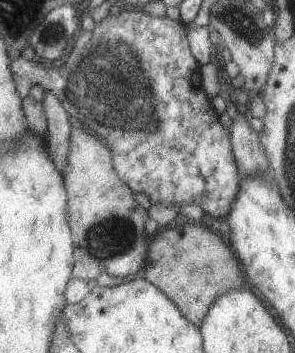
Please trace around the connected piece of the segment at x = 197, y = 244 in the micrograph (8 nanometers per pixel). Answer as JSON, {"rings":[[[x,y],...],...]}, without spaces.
{"rings":[[[195,222],[191,226],[183,225],[179,230],[178,228],[166,229],[158,234],[153,241],[150,241],[149,255],[141,275],[157,286],[168,298],[171,298],[184,318],[196,328],[202,326],[208,309],[220,295],[230,291],[238,291],[244,287],[244,276],[240,272],[240,264],[238,264],[236,254],[210,226],[201,222]]]}

